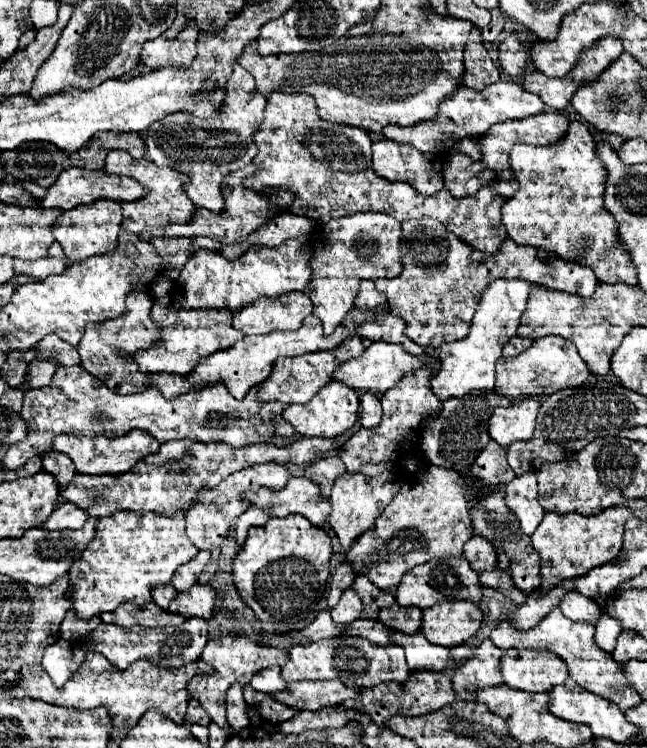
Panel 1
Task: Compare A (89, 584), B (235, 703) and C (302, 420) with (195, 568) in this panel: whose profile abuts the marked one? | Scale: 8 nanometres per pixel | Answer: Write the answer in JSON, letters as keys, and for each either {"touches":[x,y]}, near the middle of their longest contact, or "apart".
{"A":{"touches":[182,565]},"B":"apart","C":"apart"}

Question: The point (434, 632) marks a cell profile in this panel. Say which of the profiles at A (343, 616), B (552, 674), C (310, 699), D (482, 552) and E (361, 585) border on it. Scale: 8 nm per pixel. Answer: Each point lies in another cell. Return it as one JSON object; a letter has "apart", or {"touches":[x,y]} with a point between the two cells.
{"A":"apart","B":"apart","C":"apart","D":"apart","E":"apart"}

